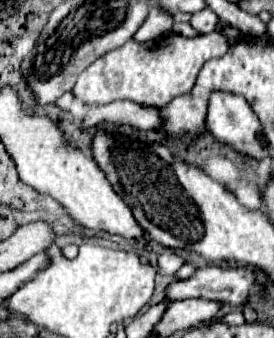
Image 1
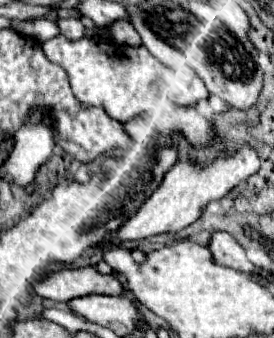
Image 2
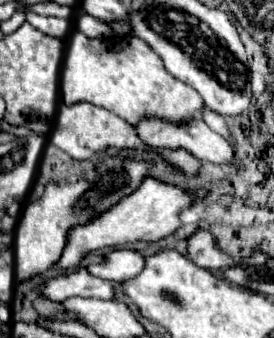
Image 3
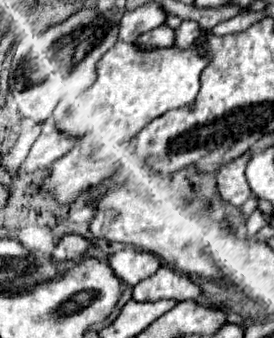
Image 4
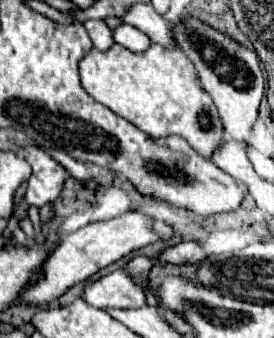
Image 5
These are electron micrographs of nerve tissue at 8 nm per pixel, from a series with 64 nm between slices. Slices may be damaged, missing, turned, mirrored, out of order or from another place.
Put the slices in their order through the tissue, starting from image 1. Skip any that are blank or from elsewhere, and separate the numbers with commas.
1, 2, 3, 4, 5

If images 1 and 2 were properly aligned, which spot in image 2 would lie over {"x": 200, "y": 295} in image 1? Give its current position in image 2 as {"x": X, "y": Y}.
{"x": 77, "y": 290}

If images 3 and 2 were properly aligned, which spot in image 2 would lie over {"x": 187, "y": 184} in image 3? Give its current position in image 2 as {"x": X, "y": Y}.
{"x": 198, "y": 181}

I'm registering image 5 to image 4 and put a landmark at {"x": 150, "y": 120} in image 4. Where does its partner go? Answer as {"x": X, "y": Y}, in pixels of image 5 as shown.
{"x": 127, "y": 116}

